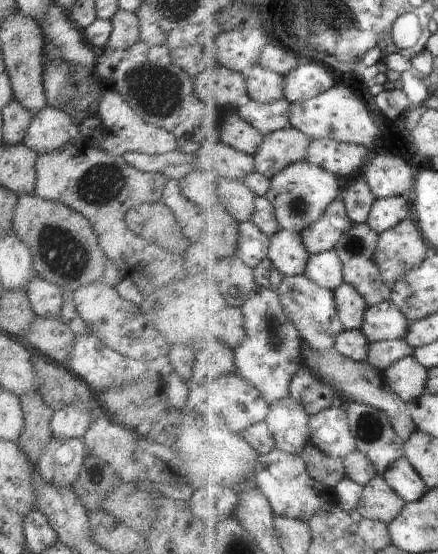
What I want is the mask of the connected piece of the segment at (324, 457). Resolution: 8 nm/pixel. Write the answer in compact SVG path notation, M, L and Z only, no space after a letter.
M314 442L308 445L306 452L301 454L309 463L310 474L326 486L336 488L347 478L345 459L326 454Z

